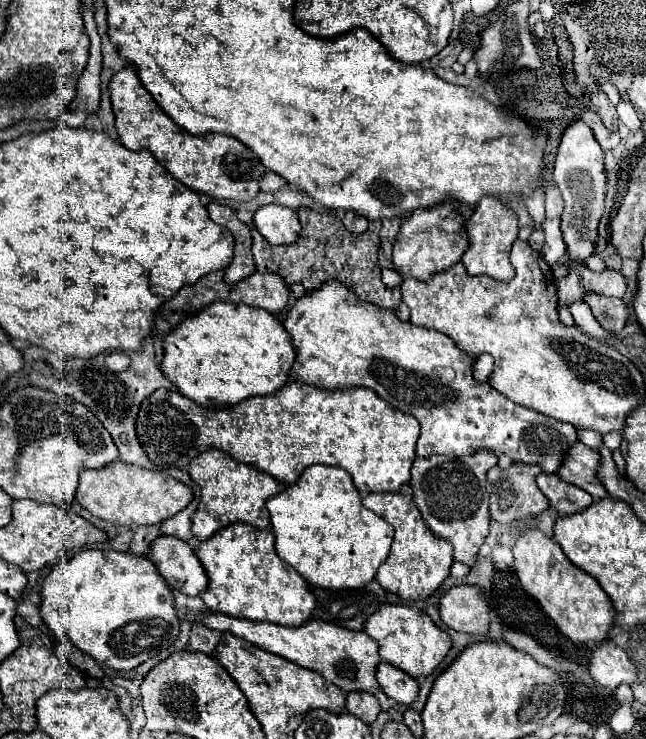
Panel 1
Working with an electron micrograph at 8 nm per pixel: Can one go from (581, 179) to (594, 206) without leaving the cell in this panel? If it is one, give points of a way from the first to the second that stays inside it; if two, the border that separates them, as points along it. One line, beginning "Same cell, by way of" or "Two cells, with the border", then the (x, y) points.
Same cell, by way of (586, 191)

